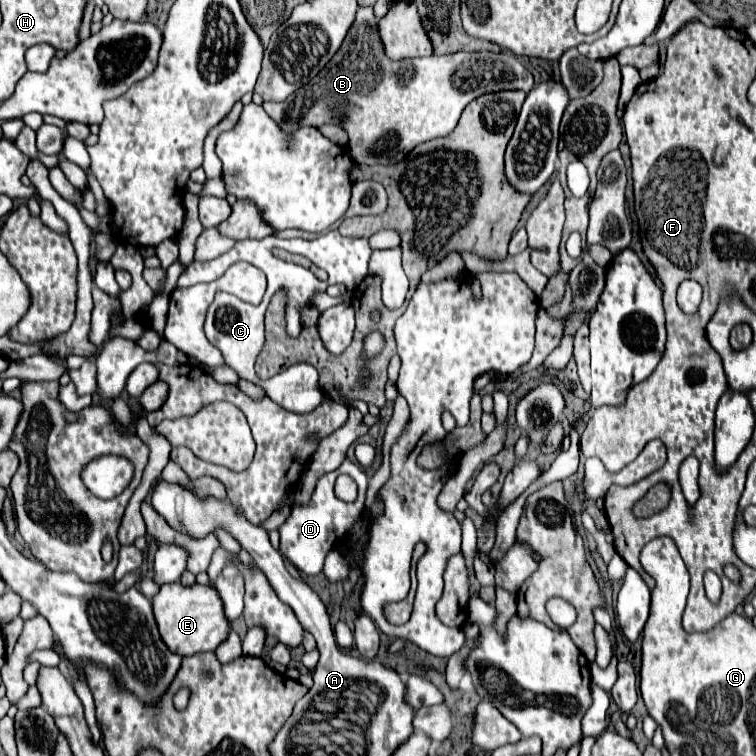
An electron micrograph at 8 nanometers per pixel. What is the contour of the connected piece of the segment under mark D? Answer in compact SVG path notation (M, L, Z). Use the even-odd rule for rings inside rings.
M349 458L343 460L343 464L325 474L323 478L319 478L315 492L311 496L309 504L297 504L291 510L291 516L285 520L285 524L279 528L281 534L281 552L307 576L315 576L323 570L323 560L327 556L327 552L333 548L333 544L337 540L345 540L347 532L351 530L351 526L357 522L357 518L363 514L363 502L365 502L365 490L367 490L367 476L365 472L353 464ZM339 474L347 474L355 480L357 484L357 498L353 504L345 504L343 500L339 500L333 492L335 480Z

